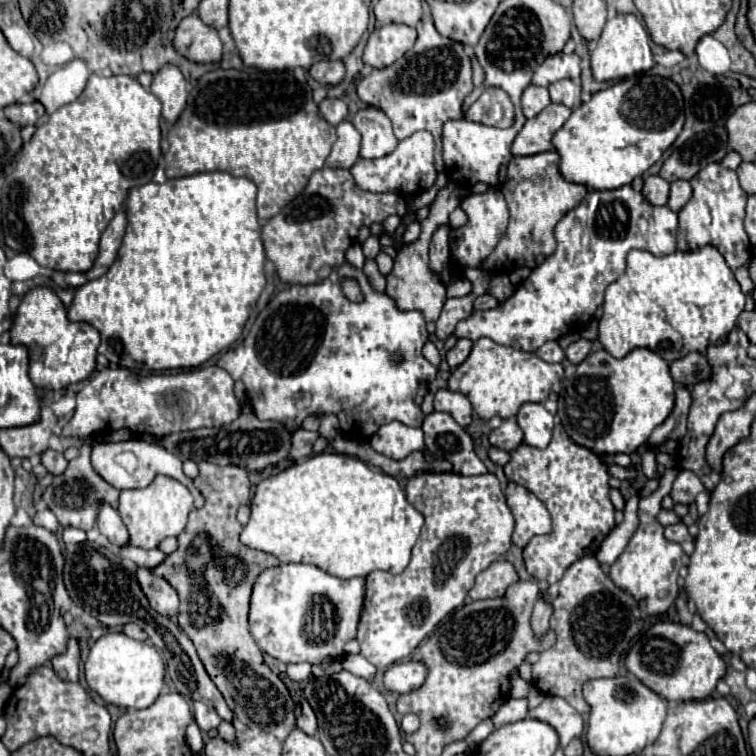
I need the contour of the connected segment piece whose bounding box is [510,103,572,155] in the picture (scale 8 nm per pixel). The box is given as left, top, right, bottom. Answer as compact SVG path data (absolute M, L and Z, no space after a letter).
M550 103L536 117L526 119L524 127L516 135L512 143L512 155L536 155L544 151L552 151L552 135L566 123L570 117L570 109L558 103Z

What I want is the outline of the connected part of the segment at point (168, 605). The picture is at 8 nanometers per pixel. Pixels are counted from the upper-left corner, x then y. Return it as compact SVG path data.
M138 567L136 577L138 577L138 583L140 583L144 595L148 597L152 609L156 609L164 617L178 615L178 593L172 589L172 585L168 581L164 581L162 577L156 577L146 567Z

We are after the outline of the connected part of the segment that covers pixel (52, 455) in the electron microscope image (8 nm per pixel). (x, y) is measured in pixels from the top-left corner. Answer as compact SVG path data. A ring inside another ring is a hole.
M46 449L46 451L40 455L40 461L42 461L42 465L44 465L50 473L54 473L54 475L64 473L64 469L68 467L68 461L64 459L64 455L58 453L58 451L52 451L52 449Z

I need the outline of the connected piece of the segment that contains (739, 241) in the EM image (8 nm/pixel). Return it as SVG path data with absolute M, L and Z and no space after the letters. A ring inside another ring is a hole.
M720 163L706 165L690 179L692 197L690 201L678 211L678 249L680 251L694 251L696 247L714 245L722 257L726 259L730 269L738 269L750 257L750 241L744 231L744 207L746 207L746 191L738 183L736 171L724 169Z

